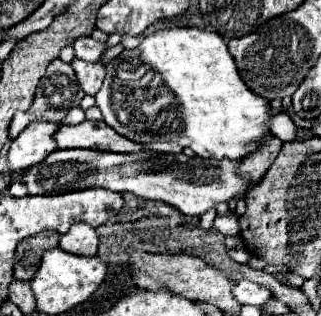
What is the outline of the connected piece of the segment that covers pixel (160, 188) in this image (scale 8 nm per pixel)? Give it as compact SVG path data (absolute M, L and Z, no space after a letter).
M73 149L73 161L61 157L63 151L51 153L45 161L29 167L21 175L21 183L27 187L29 195L57 195L77 189L111 189L119 193L133 193L141 199L163 201L177 207L183 215L203 215L207 209L221 201L247 191L247 181L237 175L239 161L203 161L199 157L185 157L183 153L109 153L95 149Z

